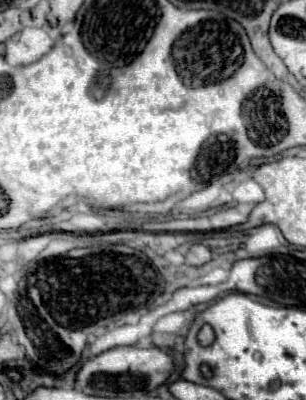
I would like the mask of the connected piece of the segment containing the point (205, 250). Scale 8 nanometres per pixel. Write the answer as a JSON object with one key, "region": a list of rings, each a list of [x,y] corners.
{"region":[[[191,245],[185,257],[187,257],[189,265],[205,265],[211,261],[213,255],[211,255],[211,249],[205,245]]]}

